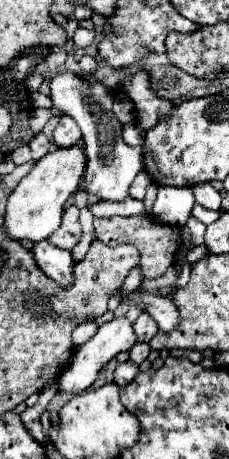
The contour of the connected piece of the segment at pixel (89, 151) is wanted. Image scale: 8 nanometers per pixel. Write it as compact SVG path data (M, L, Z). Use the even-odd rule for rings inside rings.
M59 72L51 78L51 100L53 106L49 110L35 108L29 115L29 126L37 134L41 132L43 124L53 114L67 114L71 116L85 140L85 154L87 154L87 170L83 176L85 192L91 196L97 196L101 202L123 202L129 198L129 186L133 178L143 168L143 148L141 146L127 146L121 138L121 124L115 118L111 106L113 106L113 94L99 82L83 82L73 72Z

